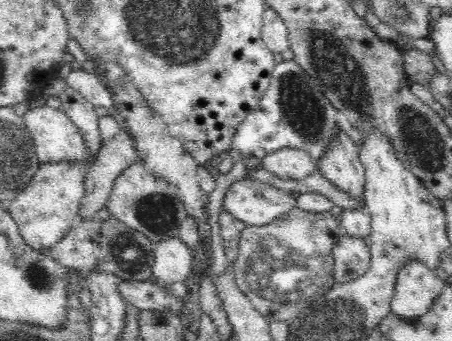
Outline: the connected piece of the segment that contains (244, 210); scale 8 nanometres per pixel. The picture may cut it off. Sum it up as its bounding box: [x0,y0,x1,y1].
[223,179,298,226]

